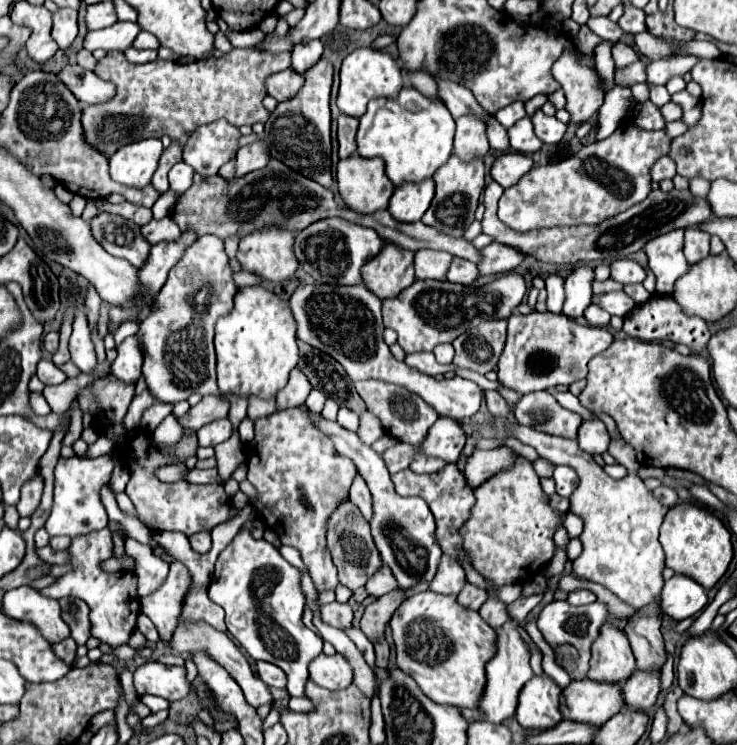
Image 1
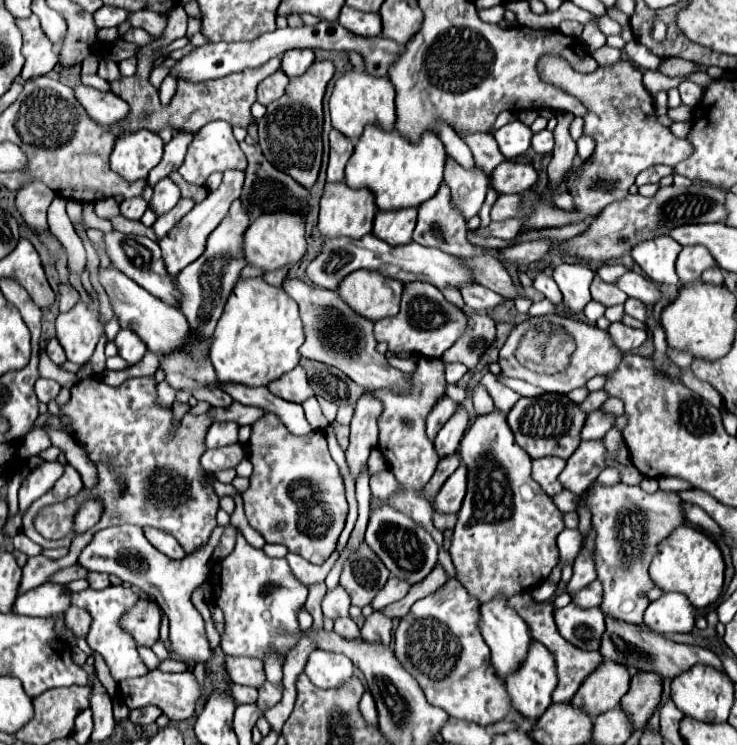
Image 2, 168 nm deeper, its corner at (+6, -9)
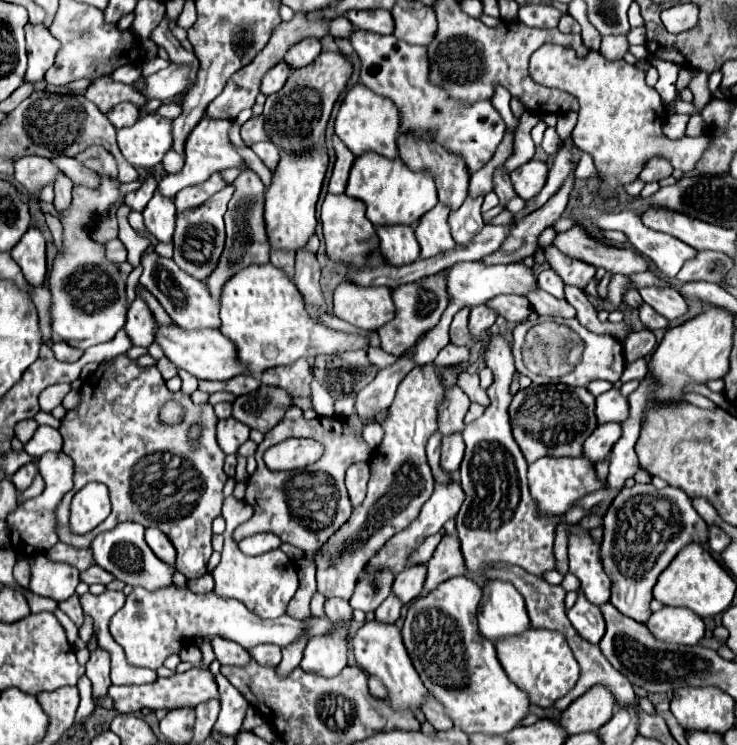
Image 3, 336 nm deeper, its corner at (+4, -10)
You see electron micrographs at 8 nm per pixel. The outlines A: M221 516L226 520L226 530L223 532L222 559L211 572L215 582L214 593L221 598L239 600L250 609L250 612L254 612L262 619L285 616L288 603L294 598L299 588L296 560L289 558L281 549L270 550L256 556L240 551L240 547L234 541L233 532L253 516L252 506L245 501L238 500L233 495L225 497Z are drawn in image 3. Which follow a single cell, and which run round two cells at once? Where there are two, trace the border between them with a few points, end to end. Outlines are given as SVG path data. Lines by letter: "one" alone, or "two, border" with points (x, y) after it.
A: one

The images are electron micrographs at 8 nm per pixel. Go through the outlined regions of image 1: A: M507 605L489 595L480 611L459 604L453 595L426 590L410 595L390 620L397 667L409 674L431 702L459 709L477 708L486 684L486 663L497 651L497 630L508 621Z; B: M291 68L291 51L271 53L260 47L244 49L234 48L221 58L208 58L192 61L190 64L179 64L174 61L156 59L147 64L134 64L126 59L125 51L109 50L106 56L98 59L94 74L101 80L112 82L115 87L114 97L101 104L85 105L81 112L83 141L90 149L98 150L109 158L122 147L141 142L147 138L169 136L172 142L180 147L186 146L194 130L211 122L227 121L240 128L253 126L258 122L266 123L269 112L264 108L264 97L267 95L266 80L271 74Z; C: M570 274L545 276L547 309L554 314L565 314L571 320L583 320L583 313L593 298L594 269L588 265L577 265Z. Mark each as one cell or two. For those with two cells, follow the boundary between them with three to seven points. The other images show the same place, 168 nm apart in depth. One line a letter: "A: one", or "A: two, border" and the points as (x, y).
A: two, border (479, 611), (479, 615), (496, 631)
B: one
C: two, border (565, 276), (564, 301), (561, 309), (563, 312)

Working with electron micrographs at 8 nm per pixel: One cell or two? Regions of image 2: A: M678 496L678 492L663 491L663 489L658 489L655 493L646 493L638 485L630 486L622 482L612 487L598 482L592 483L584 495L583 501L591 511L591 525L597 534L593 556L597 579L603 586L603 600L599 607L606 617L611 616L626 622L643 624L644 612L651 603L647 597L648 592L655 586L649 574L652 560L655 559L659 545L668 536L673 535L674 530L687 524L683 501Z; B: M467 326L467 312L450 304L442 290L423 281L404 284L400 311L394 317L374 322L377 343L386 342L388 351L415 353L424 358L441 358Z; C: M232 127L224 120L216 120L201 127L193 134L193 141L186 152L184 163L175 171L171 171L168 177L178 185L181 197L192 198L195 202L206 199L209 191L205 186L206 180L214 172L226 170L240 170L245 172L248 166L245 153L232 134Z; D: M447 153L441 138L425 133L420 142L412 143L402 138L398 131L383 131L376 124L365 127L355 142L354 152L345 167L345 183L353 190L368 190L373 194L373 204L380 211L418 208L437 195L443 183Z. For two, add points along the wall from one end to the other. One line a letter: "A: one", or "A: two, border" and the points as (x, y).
A: one
B: one
C: two, border (178, 170), (186, 181), (204, 186)
D: one

